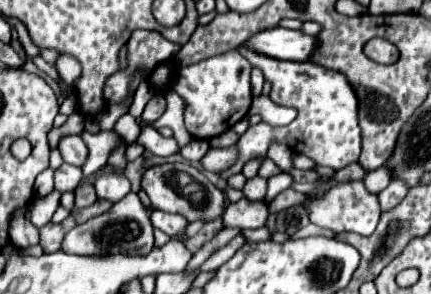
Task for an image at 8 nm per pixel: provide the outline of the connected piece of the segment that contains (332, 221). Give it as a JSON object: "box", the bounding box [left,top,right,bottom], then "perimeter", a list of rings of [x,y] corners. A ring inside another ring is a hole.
{"box":[269,180,381,236],"perimeter":[[[349,180],[349,182],[335,184],[323,196],[317,196],[317,198],[309,198],[307,194],[301,194],[297,190],[283,190],[279,196],[275,196],[269,202],[269,214],[279,214],[279,212],[293,208],[293,206],[305,208],[305,212],[313,224],[317,224],[321,228],[329,228],[337,234],[339,232],[357,232],[361,236],[369,236],[375,232],[379,216],[381,216],[377,194],[369,192],[365,188],[363,180]]]}

